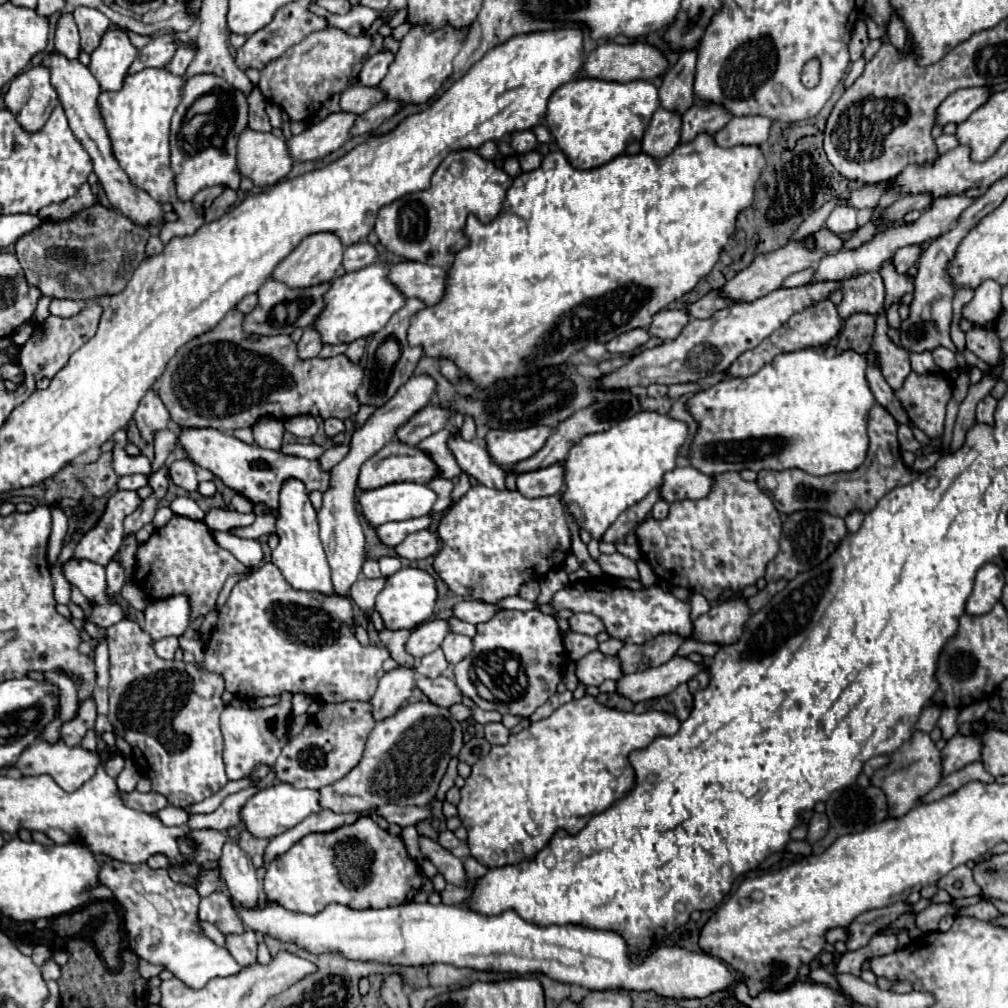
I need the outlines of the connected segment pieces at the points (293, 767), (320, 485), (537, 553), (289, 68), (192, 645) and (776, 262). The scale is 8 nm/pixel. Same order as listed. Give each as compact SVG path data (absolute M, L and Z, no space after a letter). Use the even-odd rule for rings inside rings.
M369 702L327 704L319 714L309 718L301 734L297 734L289 744L285 744L281 756L273 766L277 780L287 782L295 788L309 788L309 790L319 790L323 786L341 780L351 768L359 764L365 740L373 726L375 720L371 716Z
M181 428L179 444L187 452L187 456L201 468L211 470L215 476L219 476L229 488L237 490L239 494L247 496L253 504L265 502L271 510L277 508L279 500L279 488L283 486L283 480L297 478L307 486L307 492L319 490L325 492L329 484L327 472L319 468L317 460L297 458L297 456L285 456L275 450L265 450L259 446L249 446L241 440L237 440L231 434L223 434L213 428Z
M473 486L453 508L449 508L439 520L437 534L441 538L441 550L433 560L433 570L457 596L469 596L485 604L497 604L507 596L517 596L521 584L545 576L551 568L561 566L571 554L571 532L567 528L565 512L557 496L527 500L517 490L497 490L485 486Z
M339 28L313 32L305 36L297 46L291 46L281 58L269 62L261 70L261 80L257 88L267 102L283 108L289 120L307 120L319 110L319 104L329 100L333 94L341 94L345 90L353 64L367 54L371 44L373 40L367 34L353 38Z
M179 638L179 640L181 640L179 642L181 648L193 652L193 656L197 660L197 666L201 666L201 662L203 662L203 642L199 642L199 640L187 640L187 638Z
M821 228L821 230L815 232L813 236L815 236L815 240L817 240L817 250L813 250L813 252L809 252L809 250L805 248L805 242L789 242L787 246L783 246L783 248L779 248L779 250L773 250L773 252L767 252L767 254L757 254L755 260L753 260L747 268L743 268L741 272L737 272L731 280L727 280L727 282L719 288L719 294L721 294L723 298L731 298L733 302L755 302L755 300L767 296L769 292L773 292L775 288L779 288L781 282L783 282L787 276L791 276L793 272L799 272L799 270L809 268L809 266L817 266L819 260L821 260L827 252L831 252L831 254L833 254L833 252L839 252L841 246L843 246L843 240L841 240L837 234L833 234L831 230L827 230L827 228Z

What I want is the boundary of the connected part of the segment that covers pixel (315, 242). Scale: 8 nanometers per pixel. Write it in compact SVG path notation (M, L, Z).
M319 232L307 236L285 260L279 262L279 266L273 270L271 278L287 284L289 288L309 288L323 282L331 282L341 266L343 260L343 244L339 238L331 232Z

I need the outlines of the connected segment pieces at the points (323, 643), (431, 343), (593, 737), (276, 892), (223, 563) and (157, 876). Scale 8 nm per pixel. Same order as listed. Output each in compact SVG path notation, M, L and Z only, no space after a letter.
M263 564L249 578L239 580L227 604L219 612L217 626L205 644L205 668L225 680L225 690L241 700L279 696L281 692L301 692L321 702L371 700L379 678L385 674L381 664L389 658L387 648L363 648L355 638L353 604L347 596L325 596L319 592L295 590L275 564Z
M699 134L693 142L679 144L673 150L673 154L669 154L663 162L659 162L647 154L637 154L637 156L623 154L593 170L577 170L567 162L563 152L559 152L559 150L549 152L537 170L523 172L521 176L517 176L513 180L513 186L507 190L505 202L501 204L501 212L493 222L481 224L475 216L467 218L467 224L465 224L467 244L457 252L455 262L447 272L445 294L437 304L415 312L415 316L411 318L409 330L407 330L409 344L421 346L425 356L447 358L447 360L455 362L457 368L463 372L463 376L467 376L477 388L487 390L497 380L531 376L533 370L541 370L547 366L561 366L567 362L567 358L571 354L585 348L587 340L609 342L623 332L629 332L635 328L647 328L651 324L651 318L659 310L663 310L669 302L681 298L683 294L691 292L695 288L695 284L699 282L699 278L711 272L713 264L719 260L723 246L727 244L729 236L735 230L737 214L743 208L751 206L755 180L759 178L759 172L763 166L765 166L765 158L763 158L763 152L759 146L719 148L713 142L711 134Z
M583 696L581 700L571 700L569 704L557 708L549 718L545 720L539 720L539 722L533 722L529 728L521 730L519 734L511 734L509 736L509 742L505 746L493 746L491 752L479 760L479 764L473 766L473 772L471 776L465 780L465 786L461 788L461 802L459 802L459 818L461 818L461 824L463 828L467 830L467 844L469 844L469 852L471 856L481 862L483 866L487 868L499 868L499 866L507 866L507 864L515 864L515 862L521 862L525 858L533 858L543 846L547 846L547 842L551 840L551 836L559 830L559 828L565 828L569 834L577 834L579 830L585 828L585 824L605 812L617 798L625 796L627 790L633 788L633 780L635 780L635 772L629 764L629 752L635 750L635 748L647 748L657 736L673 736L675 732L679 730L679 722L675 720L675 716L669 716L665 712L645 712L645 714L633 714L633 712L619 712L619 710L613 710L613 708L607 708L599 702L595 702L593 696Z
M359 818L351 826L343 826L335 832L327 834L309 834L299 840L289 852L273 860L263 878L263 890L269 902L277 902L279 906L299 912L299 914L319 914L329 904L343 904L355 910L361 908L387 908L411 902L415 892L421 888L423 874L415 860L407 856L401 838L391 836L387 830L379 828L371 818Z
M173 516L165 526L157 528L151 538L137 546L137 566L133 572L133 584L143 590L147 600L165 600L171 596L185 596L191 604L189 622L205 616L217 600L225 580L231 574L249 572L231 552L223 550L207 524L185 516Z
M109 860L99 870L99 882L107 886L125 912L125 932L131 950L149 964L163 966L185 986L199 990L217 976L235 976L241 966L233 956L211 942L205 934L195 932L197 908L201 896L193 886L173 882L165 868L151 870L143 864Z

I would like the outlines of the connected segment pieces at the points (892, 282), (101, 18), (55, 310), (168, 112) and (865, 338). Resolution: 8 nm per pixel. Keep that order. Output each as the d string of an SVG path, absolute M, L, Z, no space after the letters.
M891 260L879 272L881 272L881 278L885 282L885 304L883 304L885 310L889 310L889 306L897 304L899 298L905 292L913 292L911 276L909 274L897 274L893 264L891 264Z
M87 6L75 8L73 18L75 18L77 28L79 28L81 48L87 54L91 54L99 46L99 40L103 38L103 34L107 32L111 22L103 12L99 12L97 8L87 8Z
M51 300L51 304L49 304L49 312L55 316L63 316L63 318L73 316L81 308L83 308L83 304L75 302L75 300Z
M145 68L133 76L123 80L123 88L119 92L101 92L99 94L99 110L111 138L113 154L119 166L127 172L133 186L151 194L153 200L173 204L179 214L177 222L169 222L159 232L163 244L167 244L173 236L187 236L195 232L203 224L203 216L199 216L191 202L181 202L175 194L173 172L169 166L171 150L169 150L169 122L181 100L181 76L169 74L165 68Z
M863 312L851 314L845 320L845 326L839 334L837 354L843 354L847 350L853 350L857 354L867 354L871 350L875 320L877 320L877 316L873 316L873 314L863 314Z

